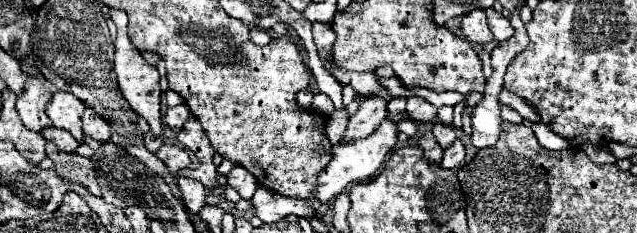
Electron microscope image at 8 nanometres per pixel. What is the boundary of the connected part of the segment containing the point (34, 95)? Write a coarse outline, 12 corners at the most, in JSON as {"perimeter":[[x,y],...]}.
{"perimeter":[[29,78],[17,98],[25,128],[49,128],[45,106],[53,98],[41,78]]}

